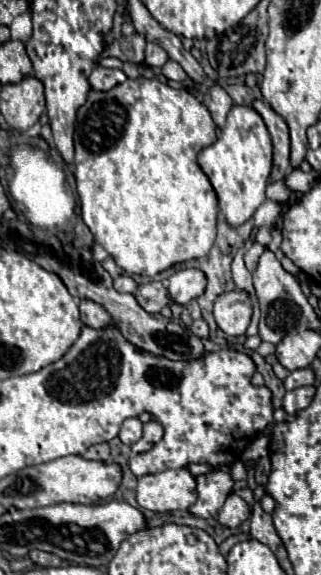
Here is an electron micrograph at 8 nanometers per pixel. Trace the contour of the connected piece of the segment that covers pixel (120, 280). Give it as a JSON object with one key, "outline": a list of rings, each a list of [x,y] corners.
{"outline":[[[119,275],[113,283],[115,283],[115,289],[123,293],[135,293],[135,287],[137,287],[137,283],[129,275]]]}

